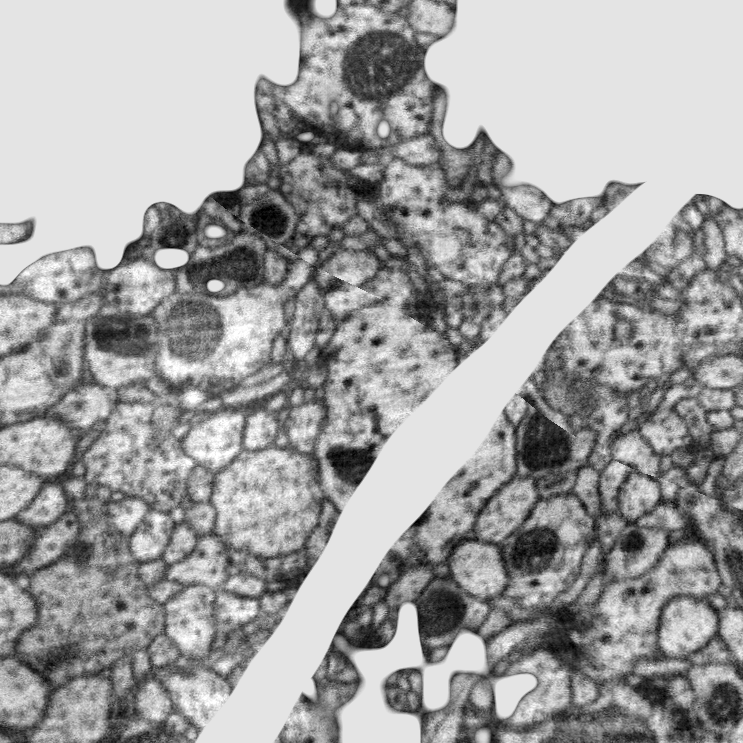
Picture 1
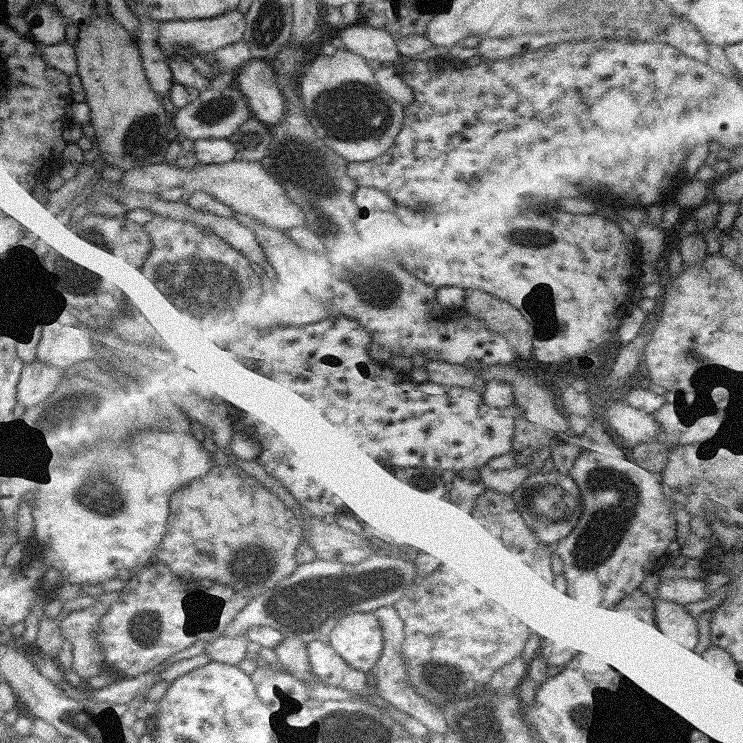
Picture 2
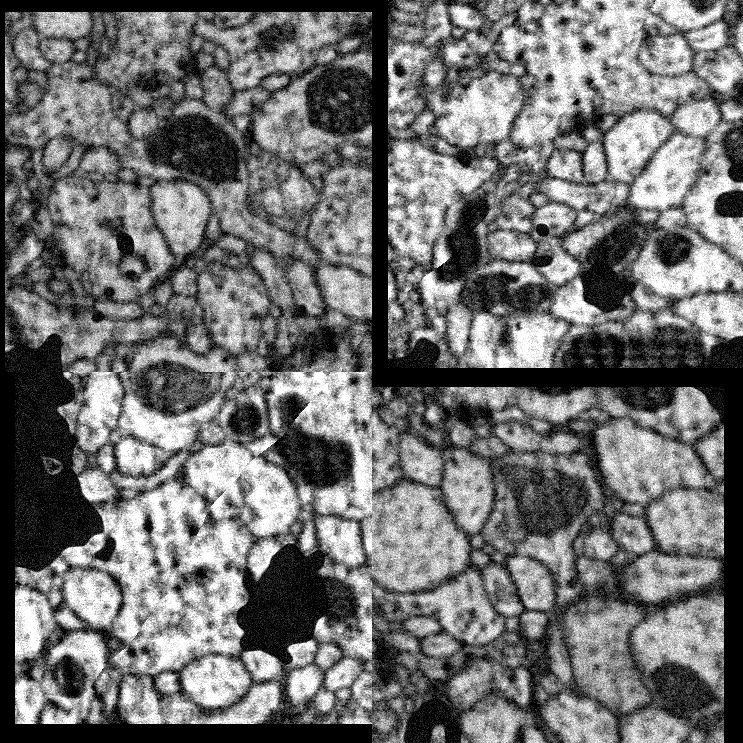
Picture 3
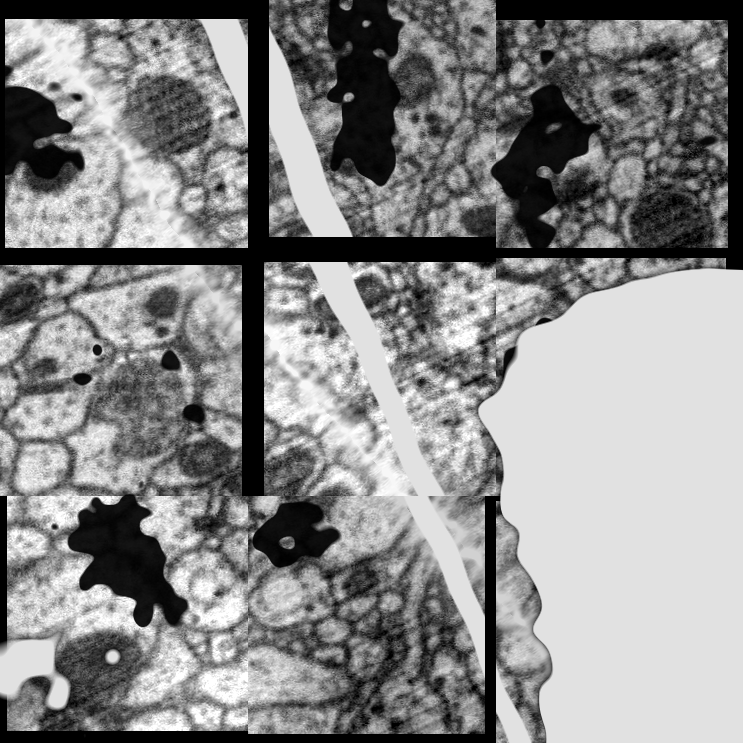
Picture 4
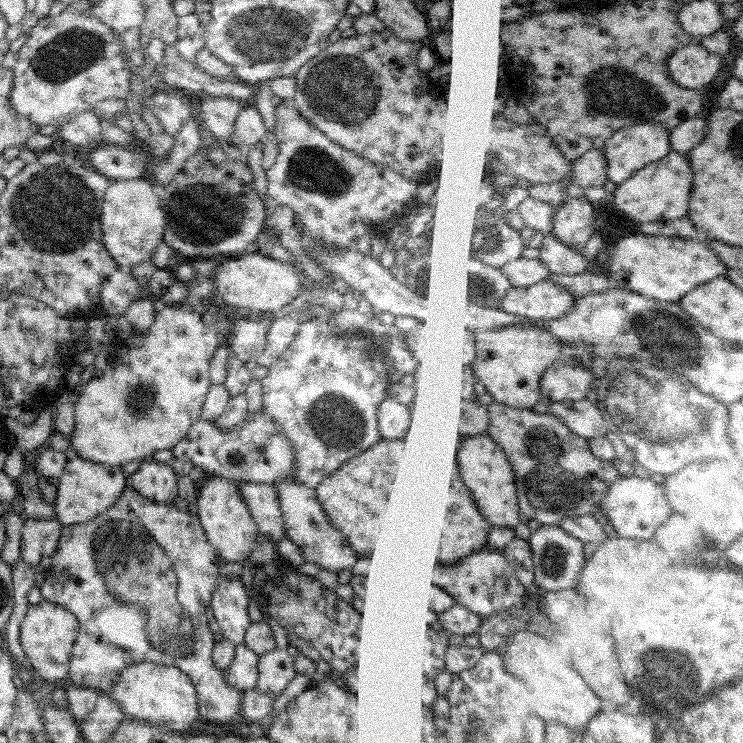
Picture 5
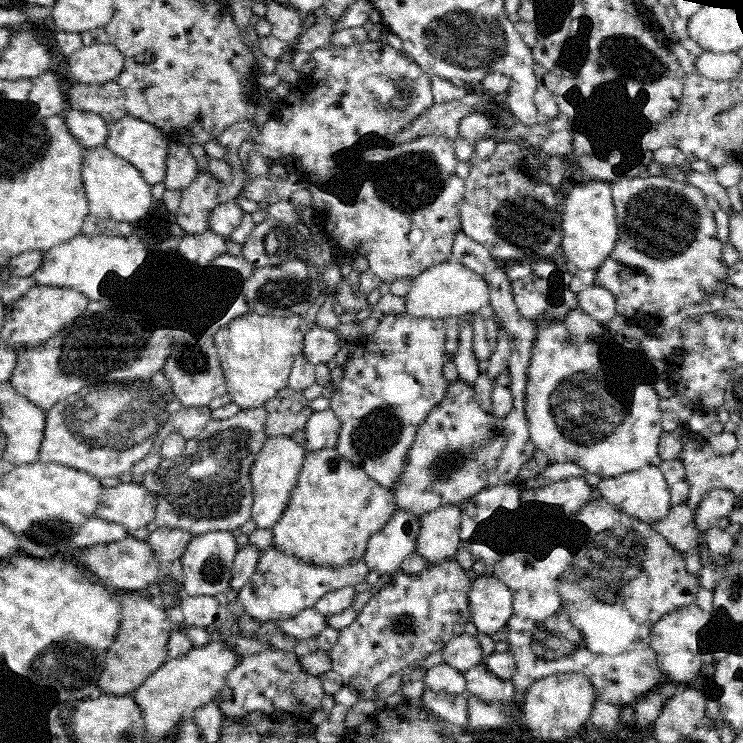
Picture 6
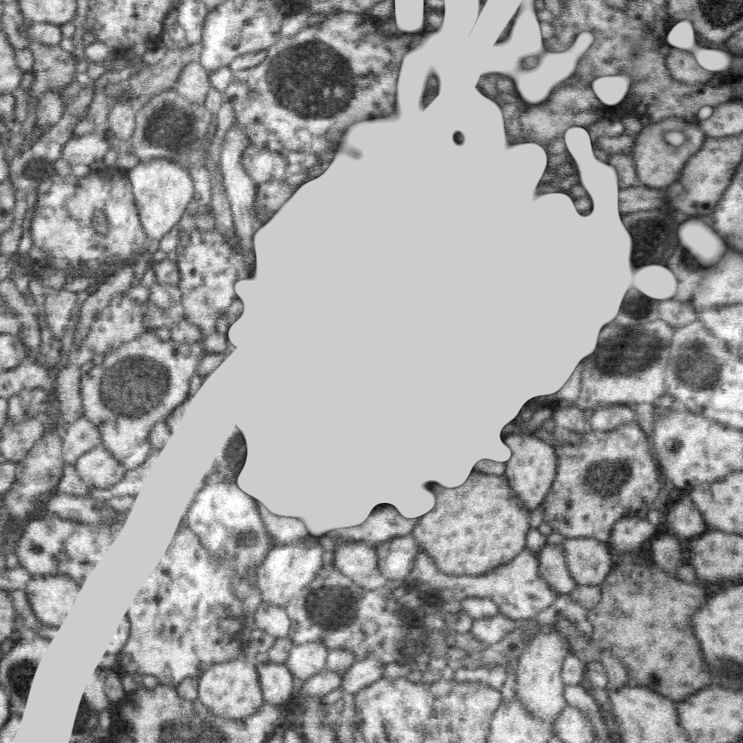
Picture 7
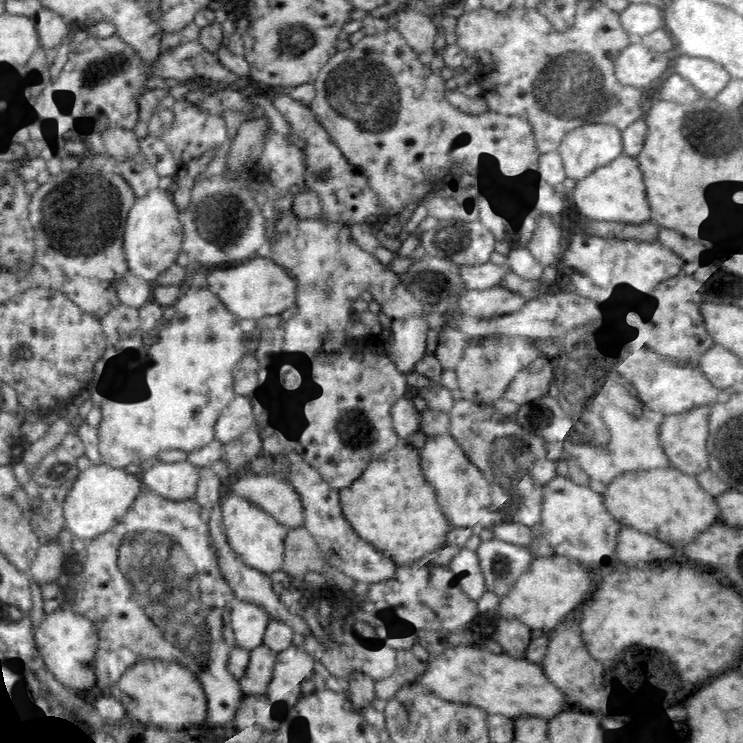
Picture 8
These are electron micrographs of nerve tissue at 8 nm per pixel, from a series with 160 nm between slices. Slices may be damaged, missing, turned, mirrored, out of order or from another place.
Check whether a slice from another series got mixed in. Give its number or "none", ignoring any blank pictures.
2

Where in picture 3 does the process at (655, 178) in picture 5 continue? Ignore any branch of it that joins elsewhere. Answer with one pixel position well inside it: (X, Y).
(667, 175)

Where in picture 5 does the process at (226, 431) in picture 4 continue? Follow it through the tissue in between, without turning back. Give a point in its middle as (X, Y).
(568, 379)

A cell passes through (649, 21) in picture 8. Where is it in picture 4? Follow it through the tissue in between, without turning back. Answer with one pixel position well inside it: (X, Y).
(112, 51)

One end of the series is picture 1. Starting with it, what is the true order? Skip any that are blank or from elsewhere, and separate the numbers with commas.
1, 7, 3, 6, 5, 8, 4

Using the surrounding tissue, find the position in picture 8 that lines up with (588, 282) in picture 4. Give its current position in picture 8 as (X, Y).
(155, 276)

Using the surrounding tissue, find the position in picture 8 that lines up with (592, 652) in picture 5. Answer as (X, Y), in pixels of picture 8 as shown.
(576, 652)

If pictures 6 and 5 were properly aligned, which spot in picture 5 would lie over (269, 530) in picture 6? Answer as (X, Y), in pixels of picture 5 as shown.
(506, 525)

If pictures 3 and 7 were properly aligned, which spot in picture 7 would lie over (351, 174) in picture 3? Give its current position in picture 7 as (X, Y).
(317, 159)

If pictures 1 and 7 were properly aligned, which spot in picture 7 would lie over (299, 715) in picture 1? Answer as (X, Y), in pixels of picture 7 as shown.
(483, 697)

